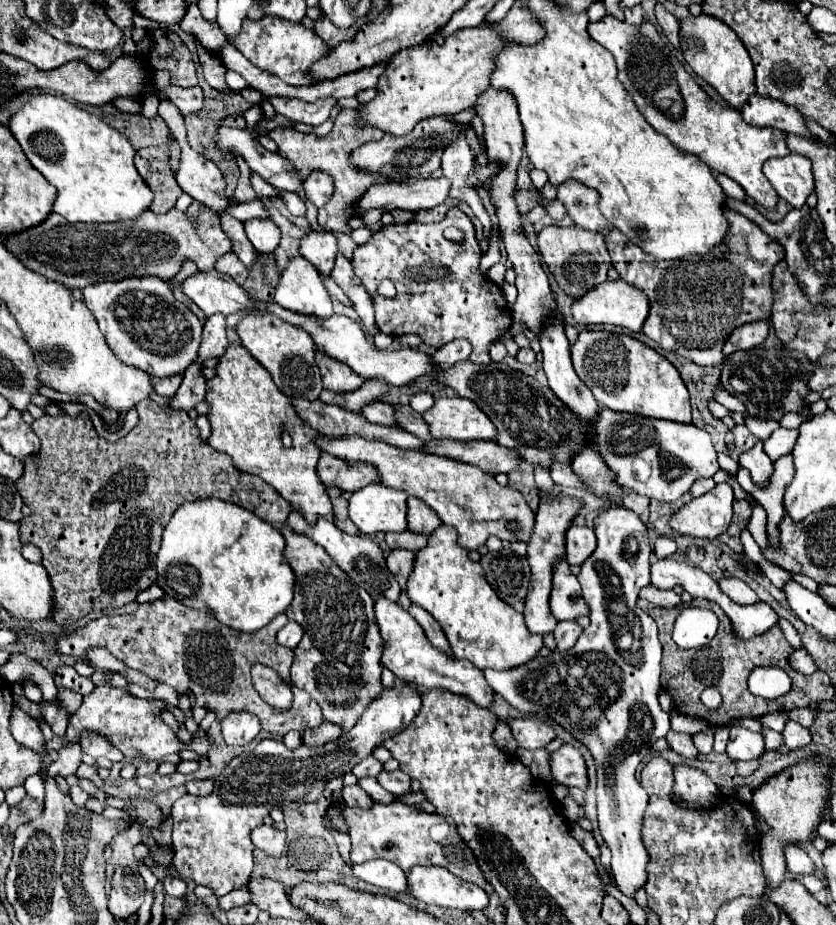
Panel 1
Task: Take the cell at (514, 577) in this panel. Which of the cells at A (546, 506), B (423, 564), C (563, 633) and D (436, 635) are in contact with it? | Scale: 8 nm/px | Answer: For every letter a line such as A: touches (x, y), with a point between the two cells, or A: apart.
A: touches (529, 583)
B: touches (495, 592)
C: apart
D: apart

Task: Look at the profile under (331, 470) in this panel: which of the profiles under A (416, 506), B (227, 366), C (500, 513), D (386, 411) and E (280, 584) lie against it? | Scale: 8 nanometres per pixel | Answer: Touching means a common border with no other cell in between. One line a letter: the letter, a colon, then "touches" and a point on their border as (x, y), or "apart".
A: apart
B: touches (317, 472)
C: touches (355, 461)
D: apart
E: apart

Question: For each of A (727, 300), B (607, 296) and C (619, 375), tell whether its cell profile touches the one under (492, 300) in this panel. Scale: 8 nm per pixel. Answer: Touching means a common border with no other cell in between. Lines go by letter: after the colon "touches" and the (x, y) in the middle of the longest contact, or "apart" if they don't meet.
A: apart
B: apart
C: apart

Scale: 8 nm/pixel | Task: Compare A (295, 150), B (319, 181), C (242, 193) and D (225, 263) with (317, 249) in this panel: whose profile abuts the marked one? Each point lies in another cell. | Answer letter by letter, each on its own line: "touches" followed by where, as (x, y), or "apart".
A: touches (332, 232)
B: apart
C: apart
D: apart

